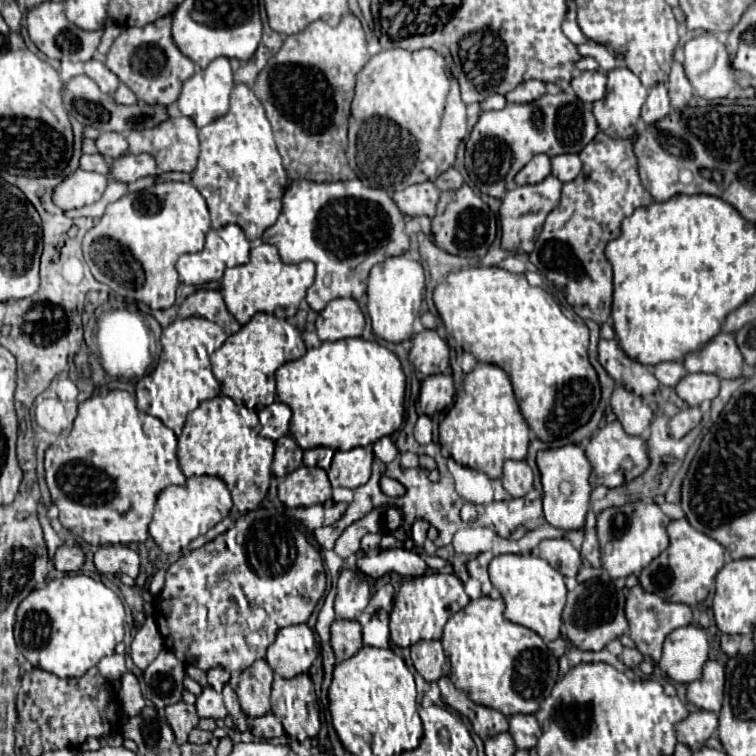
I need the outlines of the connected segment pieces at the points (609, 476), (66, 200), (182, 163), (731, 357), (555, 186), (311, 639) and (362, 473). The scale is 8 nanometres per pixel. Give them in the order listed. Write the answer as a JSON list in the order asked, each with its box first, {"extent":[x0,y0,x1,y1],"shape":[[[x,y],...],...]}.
[{"extent":[585,421,649,489],"shape":[[[613,421],[613,423],[605,425],[603,429],[595,431],[591,435],[589,445],[585,447],[585,453],[587,453],[587,459],[589,459],[591,467],[593,467],[591,477],[589,477],[589,483],[593,487],[597,487],[597,485],[605,485],[609,489],[619,487],[619,485],[631,481],[631,479],[639,477],[647,469],[647,465],[649,465],[645,441],[641,437],[627,435],[619,421]]]},{"extent":[53,168,107,209],"shape":[[[78,168],[53,187],[53,203],[61,209],[75,209],[91,205],[101,199],[107,187],[107,177]]]},{"extent":[125,117,199,173],"shape":[[[177,117],[177,119],[167,119],[159,123],[153,129],[143,129],[143,131],[129,131],[125,133],[125,139],[129,143],[129,153],[139,155],[147,153],[155,159],[159,171],[181,171],[181,173],[193,173],[197,167],[197,157],[199,157],[199,139],[197,139],[199,129],[191,119],[187,117]]]},{"extent":[683,333,743,379],"shape":[[[719,333],[699,351],[687,355],[683,365],[689,373],[711,373],[719,379],[739,379],[743,355],[731,333]]]},{"extent":[501,175,563,253],"shape":[[[553,175],[545,177],[541,183],[535,185],[521,185],[515,189],[509,189],[501,201],[501,247],[511,253],[531,253],[535,239],[541,231],[541,225],[545,217],[551,213],[551,209],[557,207],[559,195],[561,195],[563,183],[555,179]]]},{"extent":[267,625,319,677],"shape":[[[291,625],[277,633],[267,649],[267,663],[281,677],[295,677],[307,673],[319,649],[315,635],[307,625]]]},{"extent":[327,447,373,489],"shape":[[[355,447],[351,451],[335,451],[333,463],[327,471],[333,487],[349,487],[357,489],[365,485],[371,475],[373,449],[371,447]]]}]

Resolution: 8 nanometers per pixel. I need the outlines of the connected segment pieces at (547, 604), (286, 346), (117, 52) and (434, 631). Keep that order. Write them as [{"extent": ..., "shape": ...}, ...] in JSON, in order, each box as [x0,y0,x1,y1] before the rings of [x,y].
[{"extent":[489,555,567,643],"shape":[[[497,555],[489,563],[489,577],[505,601],[505,617],[517,625],[535,631],[545,643],[561,637],[561,613],[565,607],[567,587],[563,575],[537,555]]]},{"extent":[211,313,305,411],"shape":[[[257,313],[235,335],[229,335],[227,341],[211,355],[211,365],[223,395],[249,411],[261,411],[275,401],[275,371],[283,363],[299,359],[303,353],[305,345],[295,325],[285,319],[277,319],[275,315]]]},{"extent":[105,15,195,107],"shape":[[[169,15],[139,29],[123,29],[107,53],[105,65],[119,77],[123,85],[127,85],[137,95],[139,101],[145,101],[147,105],[165,107],[177,101],[183,83],[195,73],[195,63],[189,57],[185,57],[171,39]]]},{"extent":[389,573,469,647],"shape":[[[433,573],[403,581],[389,615],[390,641],[397,647],[411,647],[423,639],[441,639],[443,625],[451,615],[469,603],[463,583],[453,573]]]}]

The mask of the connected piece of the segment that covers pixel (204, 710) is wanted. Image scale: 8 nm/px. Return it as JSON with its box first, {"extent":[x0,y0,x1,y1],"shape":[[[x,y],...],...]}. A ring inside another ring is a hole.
{"extent":[197,687,229,719],"shape":[[[205,687],[203,693],[197,697],[197,713],[199,717],[211,717],[211,719],[225,719],[229,715],[223,697],[213,689],[213,687]]]}

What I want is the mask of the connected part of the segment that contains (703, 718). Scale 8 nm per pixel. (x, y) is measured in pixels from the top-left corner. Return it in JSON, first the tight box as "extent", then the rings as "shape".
{"extent":[677,711,719,749],"shape":[[[695,711],[683,723],[677,725],[679,743],[695,749],[701,747],[719,727],[719,719],[711,711]]]}

